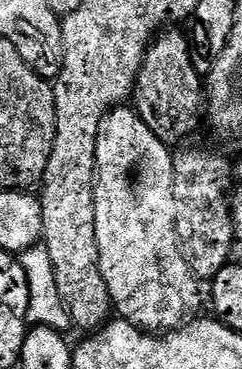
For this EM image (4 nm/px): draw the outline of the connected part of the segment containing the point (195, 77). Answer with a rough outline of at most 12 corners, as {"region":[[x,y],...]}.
{"region":[[189,35],[148,47],[136,113],[165,144],[202,126],[206,86]]}

